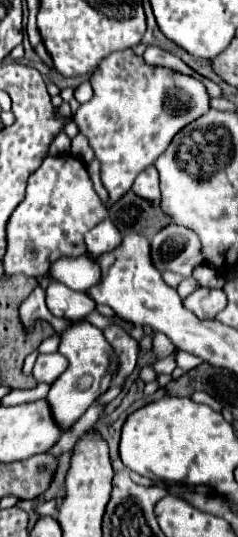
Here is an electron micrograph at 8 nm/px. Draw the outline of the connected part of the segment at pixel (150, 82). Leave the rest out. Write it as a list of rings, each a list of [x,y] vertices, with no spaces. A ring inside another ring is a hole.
[[[133,50],[113,52],[107,58],[103,58],[89,82],[95,94],[87,104],[81,104],[73,120],[77,122],[79,130],[89,138],[95,158],[101,162],[101,182],[109,194],[105,208],[109,210],[113,202],[117,202],[119,198],[123,198],[123,194],[131,190],[131,184],[137,178],[137,174],[147,166],[155,164],[155,160],[159,158],[161,152],[165,152],[173,136],[189,122],[193,122],[195,118],[203,116],[209,110],[209,94],[199,80],[177,74],[167,68],[153,68],[145,64],[141,56],[135,56]]]

